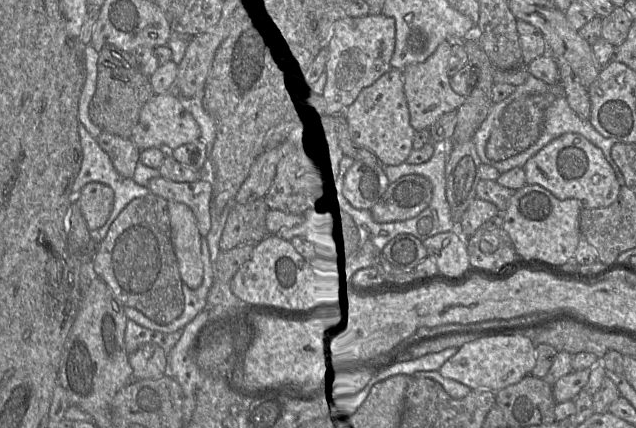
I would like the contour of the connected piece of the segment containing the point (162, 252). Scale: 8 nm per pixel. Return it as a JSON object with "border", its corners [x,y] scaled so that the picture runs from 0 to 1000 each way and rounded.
{"border":[[[234,451],[203,472],[178,516],[165,556],[153,570],[145,621],[146,640],[175,673],[195,717],[211,720],[252,759],[267,757],[286,734],[288,657],[269,556],[264,470],[256,460]]]}

